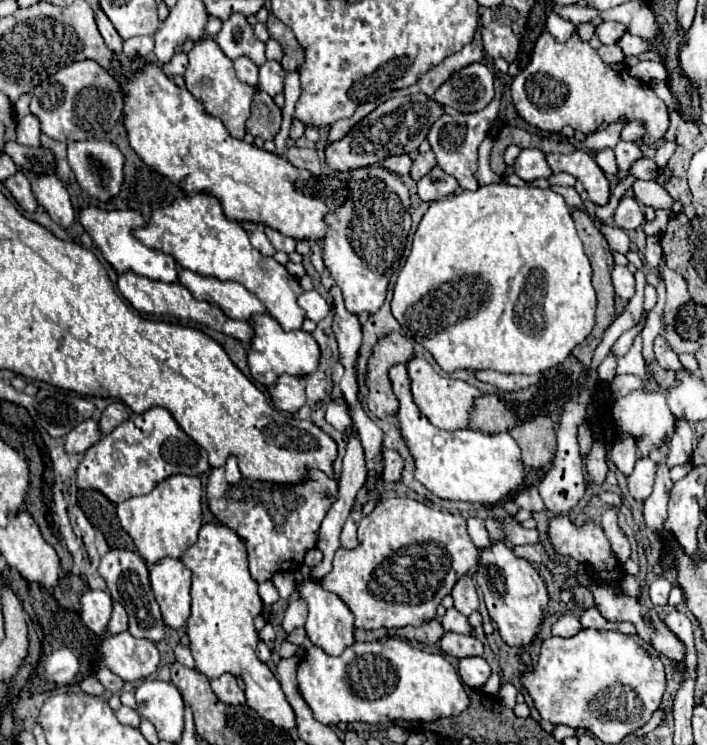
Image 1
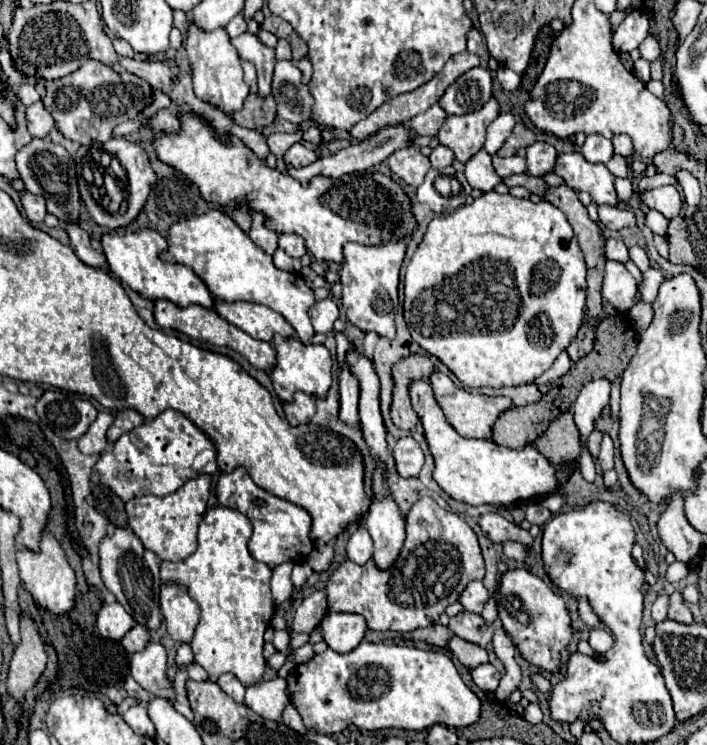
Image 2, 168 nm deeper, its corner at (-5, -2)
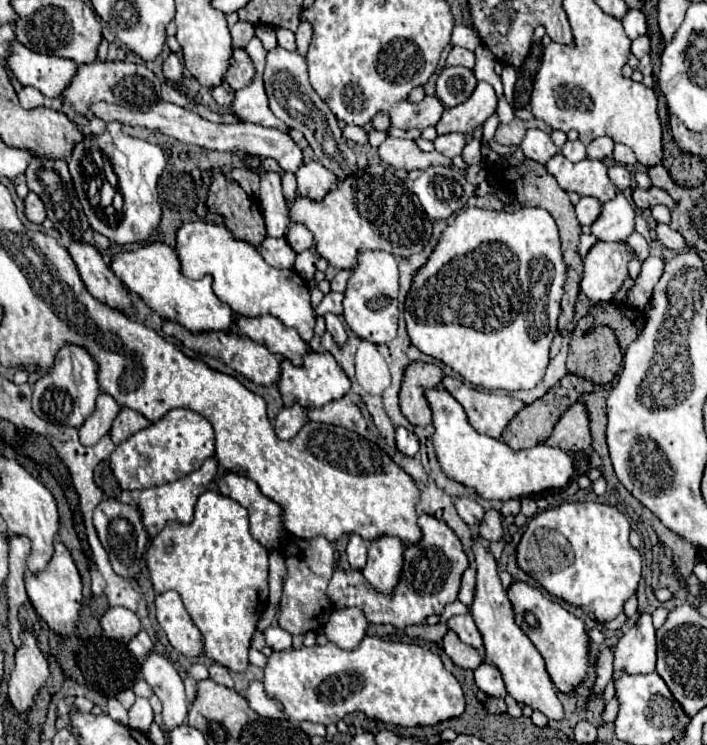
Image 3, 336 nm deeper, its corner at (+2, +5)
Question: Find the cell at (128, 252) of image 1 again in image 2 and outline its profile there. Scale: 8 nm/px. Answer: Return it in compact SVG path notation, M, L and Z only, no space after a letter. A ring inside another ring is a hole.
M138 229L138 231L128 231L128 233L108 231L102 235L100 243L104 247L110 273L114 277L118 277L120 281L128 283L142 297L146 297L150 301L168 299L180 307L186 307L190 303L198 303L208 309L212 307L214 299L212 299L208 287L190 267L184 267L178 263L164 263L160 259L160 251L166 251L168 243L158 231L152 231L152 229Z

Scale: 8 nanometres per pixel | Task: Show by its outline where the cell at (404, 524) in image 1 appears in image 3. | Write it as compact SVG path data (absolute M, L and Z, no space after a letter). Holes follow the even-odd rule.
M423 514L419 516L419 528L423 532L423 538L421 542L405 550L403 574L401 574L401 580L393 598L387 598L385 594L377 594L367 584L367 580L363 578L359 570L349 570L349 572L339 570L333 574L329 582L329 590L327 590L335 608L357 606L365 612L371 624L391 624L395 628L421 624L431 614L437 614L437 616L443 614L443 608L449 602L457 600L461 574L465 572L469 562L467 562L467 556L463 552L459 538L453 534L453 530L445 522Z

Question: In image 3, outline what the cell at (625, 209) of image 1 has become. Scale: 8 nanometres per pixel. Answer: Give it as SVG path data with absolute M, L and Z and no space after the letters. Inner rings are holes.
M585 196L575 204L575 216L581 226L591 226L597 220L599 212L601 212L601 204L597 198Z

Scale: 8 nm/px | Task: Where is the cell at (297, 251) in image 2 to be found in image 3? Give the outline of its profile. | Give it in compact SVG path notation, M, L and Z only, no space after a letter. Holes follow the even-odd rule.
M293 224L289 228L287 242L299 254L299 252L305 252L305 250L309 250L313 246L313 234L303 224Z

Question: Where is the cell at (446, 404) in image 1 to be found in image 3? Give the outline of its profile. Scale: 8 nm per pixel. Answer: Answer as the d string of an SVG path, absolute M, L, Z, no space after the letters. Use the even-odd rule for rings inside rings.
M443 378L443 388L465 408L469 422L481 434L491 438L501 438L509 420L517 416L521 408L527 404L509 396L509 394L493 394L487 390L473 388L459 378Z

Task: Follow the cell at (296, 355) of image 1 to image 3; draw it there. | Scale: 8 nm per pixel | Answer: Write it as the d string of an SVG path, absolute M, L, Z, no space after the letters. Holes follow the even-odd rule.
M309 352L305 356L303 366L295 366L289 360L281 362L281 378L279 378L279 390L285 400L285 406L289 404L301 404L303 408L321 408L333 400L343 398L351 388L349 376L343 372L339 362L327 352L327 354L317 354Z

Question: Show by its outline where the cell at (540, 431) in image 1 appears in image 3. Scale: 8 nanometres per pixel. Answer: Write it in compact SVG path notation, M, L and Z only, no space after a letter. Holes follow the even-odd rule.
M585 402L573 404L557 422L551 438L545 442L547 446L561 448L565 452L581 452L591 448L589 434L589 416Z

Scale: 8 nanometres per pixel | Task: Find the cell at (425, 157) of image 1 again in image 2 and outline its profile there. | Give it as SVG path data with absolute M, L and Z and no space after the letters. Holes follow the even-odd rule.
M438 145L430 153L430 165L432 165L432 169L444 169L444 167L452 165L452 161L454 161L454 153L448 147Z

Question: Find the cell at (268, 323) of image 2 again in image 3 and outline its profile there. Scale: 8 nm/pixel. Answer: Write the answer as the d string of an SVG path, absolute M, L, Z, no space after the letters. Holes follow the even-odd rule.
M239 316L237 328L241 334L245 334L251 340L255 340L257 344L265 346L275 356L283 356L297 366L301 366L303 356L307 352L311 352L309 344L305 344L305 348L303 348L303 340L297 334L297 330L285 328L275 316L261 316L261 318Z

